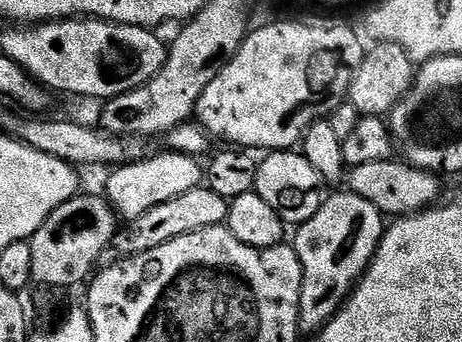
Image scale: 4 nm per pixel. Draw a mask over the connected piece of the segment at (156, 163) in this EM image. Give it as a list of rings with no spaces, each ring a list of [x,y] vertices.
[[[164,152],[154,158],[142,157],[136,162],[127,162],[116,167],[113,174],[105,182],[104,197],[108,198],[122,223],[143,216],[143,212],[155,208],[155,204],[163,204],[166,200],[175,200],[175,196],[183,196],[183,192],[191,192],[191,188],[202,185],[203,166],[191,154],[174,154]]]

